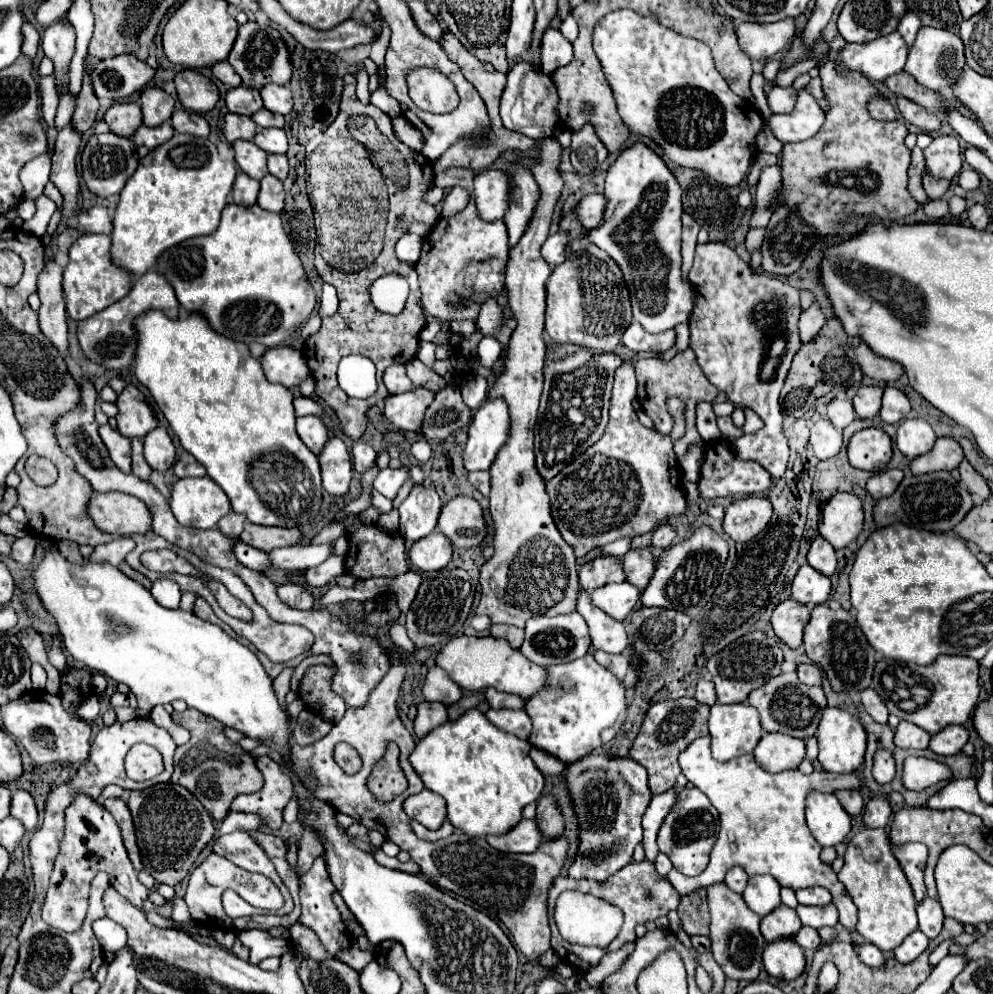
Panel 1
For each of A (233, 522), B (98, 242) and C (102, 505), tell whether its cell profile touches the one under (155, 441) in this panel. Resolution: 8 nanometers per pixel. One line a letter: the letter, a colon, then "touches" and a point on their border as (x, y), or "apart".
A: apart
B: apart
C: apart

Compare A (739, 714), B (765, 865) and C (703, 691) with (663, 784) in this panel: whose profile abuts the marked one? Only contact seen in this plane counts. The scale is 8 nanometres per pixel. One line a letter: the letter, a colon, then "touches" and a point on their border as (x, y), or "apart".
A: touches (707, 721)
B: touches (685, 749)
C: touches (700, 701)

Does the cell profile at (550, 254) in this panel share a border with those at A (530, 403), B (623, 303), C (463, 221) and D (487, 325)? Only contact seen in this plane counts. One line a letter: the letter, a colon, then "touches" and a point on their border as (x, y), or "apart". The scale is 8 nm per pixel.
A: touches (542, 256)
B: touches (565, 248)
C: apart
D: apart

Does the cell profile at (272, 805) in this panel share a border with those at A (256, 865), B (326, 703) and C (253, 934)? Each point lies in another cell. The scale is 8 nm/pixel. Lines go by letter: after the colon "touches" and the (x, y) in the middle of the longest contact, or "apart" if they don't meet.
A: apart
B: apart
C: apart

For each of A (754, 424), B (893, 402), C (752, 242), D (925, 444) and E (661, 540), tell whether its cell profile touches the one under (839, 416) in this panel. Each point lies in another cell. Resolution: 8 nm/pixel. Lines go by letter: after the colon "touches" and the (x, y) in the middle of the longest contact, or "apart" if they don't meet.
A: apart
B: apart
C: apart
D: apart
E: apart

